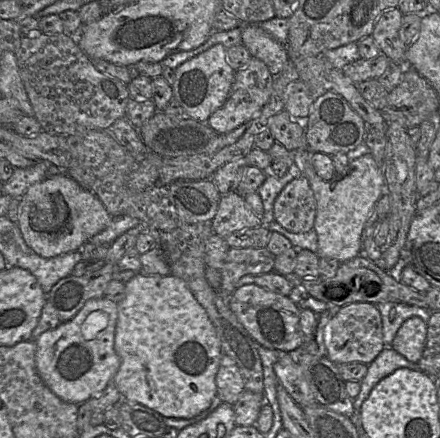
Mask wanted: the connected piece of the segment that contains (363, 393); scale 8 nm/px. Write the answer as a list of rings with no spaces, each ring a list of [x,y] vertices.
[[[385,347],[376,359],[368,365],[367,373],[360,382],[360,392],[353,400],[354,409],[360,411],[363,402],[375,385],[399,368],[419,369],[417,364],[408,361],[391,347]]]

